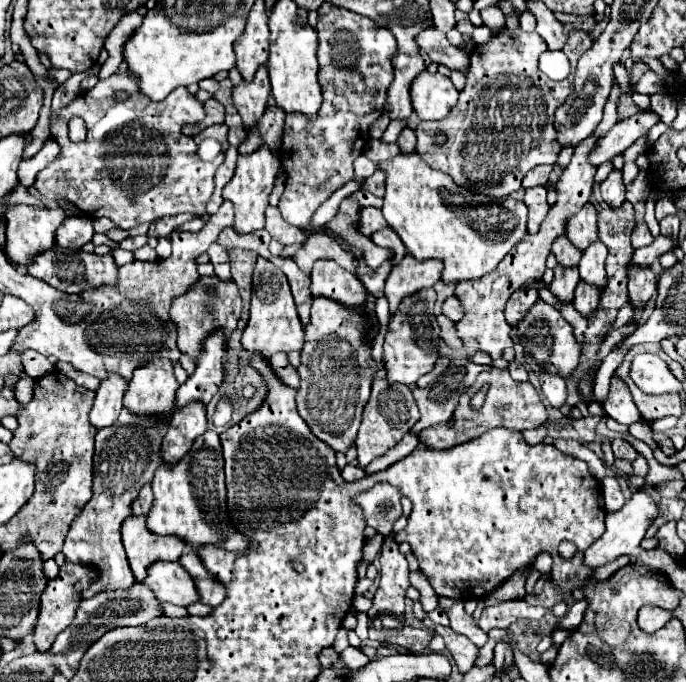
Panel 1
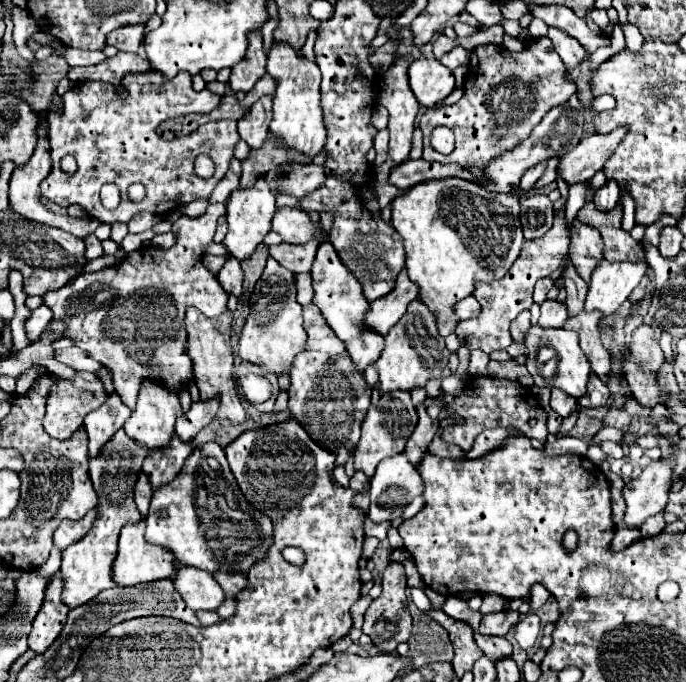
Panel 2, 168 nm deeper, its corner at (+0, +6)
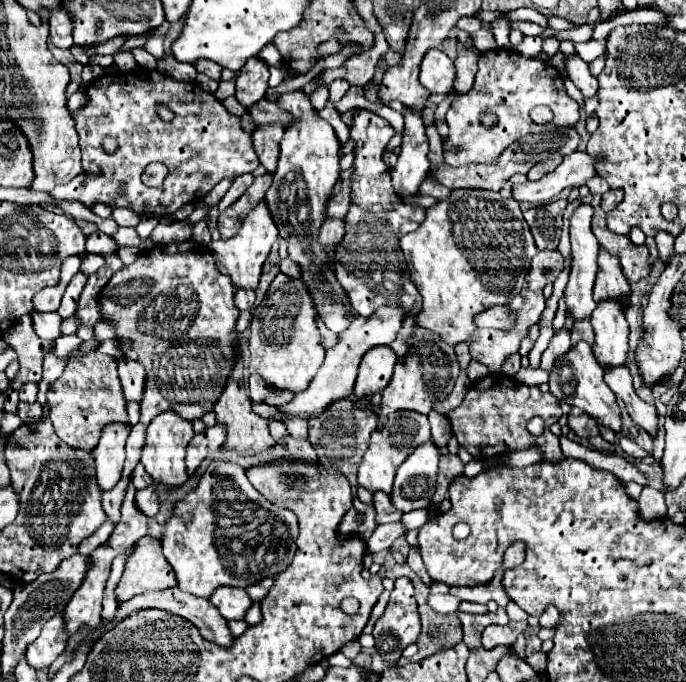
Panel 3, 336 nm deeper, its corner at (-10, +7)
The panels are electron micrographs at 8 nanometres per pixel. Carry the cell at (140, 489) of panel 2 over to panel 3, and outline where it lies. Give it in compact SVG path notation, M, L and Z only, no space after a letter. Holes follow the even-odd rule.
M139 463L139 465L135 467L135 471L133 471L133 485L135 485L137 489L145 489L145 487L149 487L151 483L153 483L153 479L147 475L145 467Z

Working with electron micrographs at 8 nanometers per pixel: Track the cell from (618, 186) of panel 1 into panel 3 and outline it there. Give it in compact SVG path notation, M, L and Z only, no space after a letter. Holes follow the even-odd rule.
M611 189L609 193L603 195L603 201L601 201L601 209L605 213L609 213L611 209L615 209L615 205L623 199L623 189Z

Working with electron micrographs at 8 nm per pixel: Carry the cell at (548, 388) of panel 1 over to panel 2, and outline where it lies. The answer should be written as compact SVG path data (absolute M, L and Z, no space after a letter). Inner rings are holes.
M551 390L551 408L561 416L569 416L571 412L577 412L577 400L575 398L569 398L565 392L561 390Z

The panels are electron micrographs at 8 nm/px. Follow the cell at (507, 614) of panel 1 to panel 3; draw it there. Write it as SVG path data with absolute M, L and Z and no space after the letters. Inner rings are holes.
M509 621L507 625L489 625L483 631L483 647L493 649L497 645L507 645L511 647L517 639L519 633L527 629L525 621Z

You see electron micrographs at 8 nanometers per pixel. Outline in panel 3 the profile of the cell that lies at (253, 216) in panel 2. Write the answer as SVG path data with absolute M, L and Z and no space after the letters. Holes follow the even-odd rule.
M261 201L257 207L253 207L249 211L249 215L243 219L243 225L239 229L239 233L223 243L211 243L211 253L215 257L215 263L219 265L219 271L229 275L235 287L257 287L259 283L259 275L261 275L261 267L271 251L271 245L279 239L279 229L273 221L273 215L267 207L267 201Z

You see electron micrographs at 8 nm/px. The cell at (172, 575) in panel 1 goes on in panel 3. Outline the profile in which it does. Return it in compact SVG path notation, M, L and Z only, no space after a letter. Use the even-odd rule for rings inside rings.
M225 585L221 589L215 589L209 601L219 609L225 619L243 619L245 611L251 605L251 599L245 589L231 589Z

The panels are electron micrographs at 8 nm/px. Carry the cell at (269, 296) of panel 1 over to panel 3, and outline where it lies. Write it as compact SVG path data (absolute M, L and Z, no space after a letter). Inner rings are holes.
M279 273L273 279L265 299L257 305L251 319L249 353L249 371L261 375L267 383L277 385L277 389L291 389L295 393L307 389L311 377L315 377L319 365L323 363L325 351L319 345L313 299L301 279L291 279L285 273Z

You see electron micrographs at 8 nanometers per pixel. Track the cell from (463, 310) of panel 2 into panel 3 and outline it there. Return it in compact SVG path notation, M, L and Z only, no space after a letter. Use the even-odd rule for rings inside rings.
M489 307L475 315L475 325L477 327L493 327L493 329L509 329L515 321L515 315L507 307Z

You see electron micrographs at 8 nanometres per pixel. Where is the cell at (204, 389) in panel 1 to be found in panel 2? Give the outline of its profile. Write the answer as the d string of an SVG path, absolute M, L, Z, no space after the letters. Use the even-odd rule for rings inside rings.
M217 398L207 400L207 402L201 400L197 404L191 404L191 410L177 420L177 426L175 426L177 436L183 442L191 442L205 426L211 424L211 420L217 414L217 408L219 408L219 400Z

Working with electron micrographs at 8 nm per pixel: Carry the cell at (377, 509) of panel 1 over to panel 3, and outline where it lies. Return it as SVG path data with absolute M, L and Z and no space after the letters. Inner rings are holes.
M431 441L419 445L415 453L411 453L399 467L393 481L391 503L397 511L407 513L413 509L427 507L435 493L435 477L437 477L439 453L435 453L435 445Z

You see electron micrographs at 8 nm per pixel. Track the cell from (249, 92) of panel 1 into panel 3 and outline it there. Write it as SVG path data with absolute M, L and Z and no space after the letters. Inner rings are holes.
M279 123L259 125L251 135L255 153L267 171L275 171L279 159L279 137L283 137L283 125Z

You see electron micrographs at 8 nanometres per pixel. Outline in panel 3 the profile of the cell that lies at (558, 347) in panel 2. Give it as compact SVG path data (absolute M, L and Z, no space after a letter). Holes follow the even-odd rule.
M579 341L563 357L555 359L555 363L549 371L549 391L553 397L557 397L561 401L575 405L579 409L585 409L589 415L593 415L599 421L599 425L607 425L615 433L621 431L621 417L619 417L619 407L615 403L615 395L611 393L609 385L605 383L603 367L595 361L595 355L593 355L589 343Z

